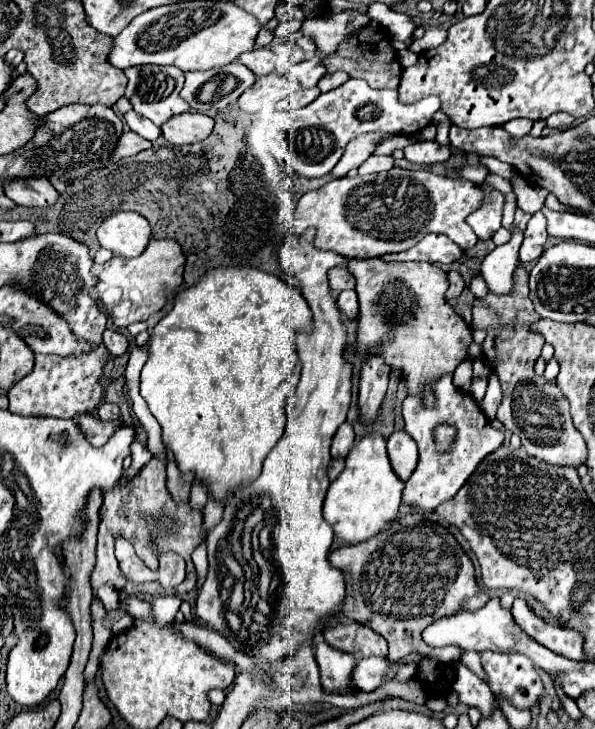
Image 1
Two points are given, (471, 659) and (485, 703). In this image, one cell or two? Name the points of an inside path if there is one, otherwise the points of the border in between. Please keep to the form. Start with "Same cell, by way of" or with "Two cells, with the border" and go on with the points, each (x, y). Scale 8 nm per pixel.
Two cells, with the border (459, 662), (462, 662), (468, 669), (470, 669), (470, 671), (472, 671), (472, 673), (475, 673), (482, 681), (487, 682)

